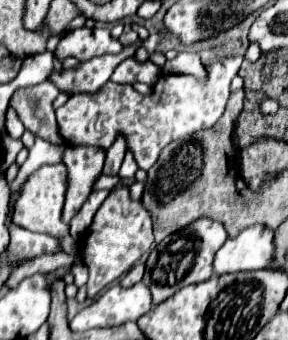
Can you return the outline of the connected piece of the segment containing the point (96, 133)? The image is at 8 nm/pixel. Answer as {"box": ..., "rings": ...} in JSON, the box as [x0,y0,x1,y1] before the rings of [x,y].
{"box":[56,56,242,172],"rings":[[[224,56],[208,64],[206,80],[198,80],[192,74],[162,74],[148,96],[138,94],[128,84],[114,82],[104,84],[104,88],[94,94],[72,94],[68,102],[56,110],[58,126],[62,126],[66,144],[90,144],[102,150],[108,150],[116,136],[122,134],[128,142],[126,150],[132,152],[138,166],[148,172],[166,144],[192,136],[192,132],[210,128],[220,120],[230,96],[230,82],[238,74],[242,60],[242,56]]]}

